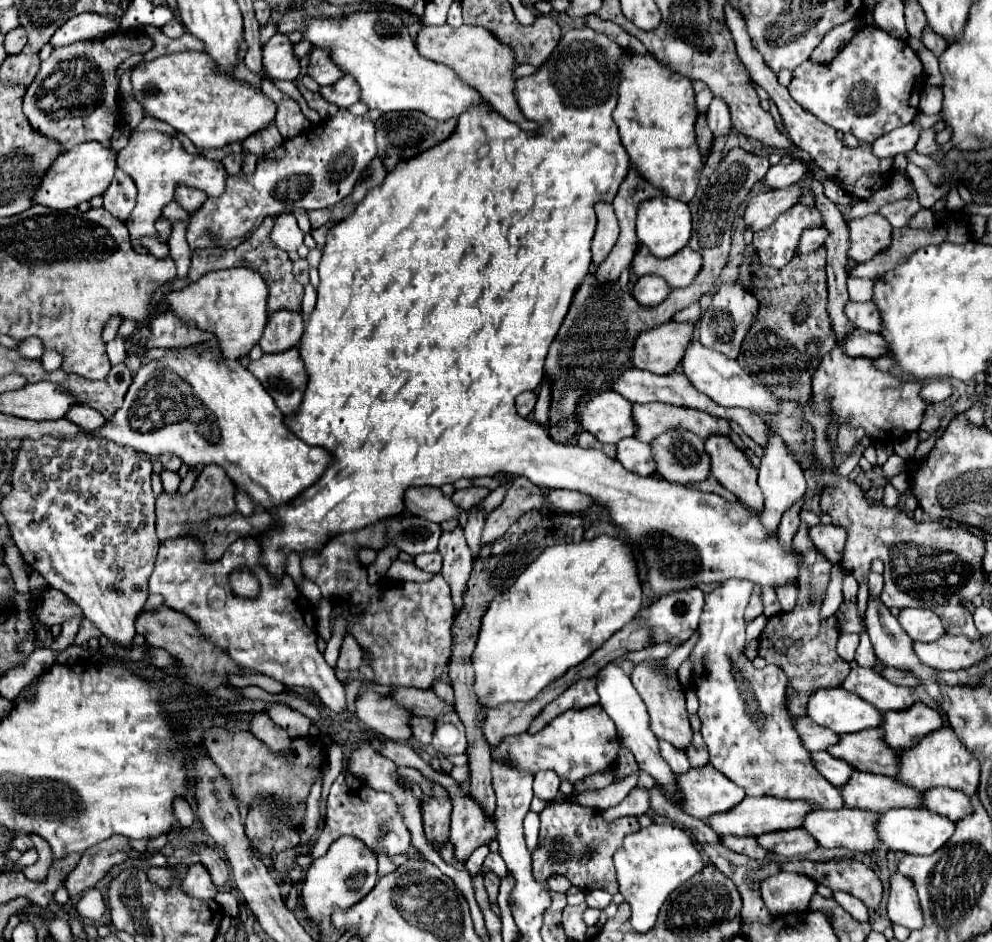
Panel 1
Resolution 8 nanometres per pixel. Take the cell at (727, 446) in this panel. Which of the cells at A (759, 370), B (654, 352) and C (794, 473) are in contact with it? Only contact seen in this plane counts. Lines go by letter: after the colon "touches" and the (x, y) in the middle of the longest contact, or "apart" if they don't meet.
A: apart
B: apart
C: touches (760, 490)

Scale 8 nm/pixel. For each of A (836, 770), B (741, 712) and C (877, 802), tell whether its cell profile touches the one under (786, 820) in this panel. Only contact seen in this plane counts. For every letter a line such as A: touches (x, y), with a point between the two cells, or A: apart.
A: apart
B: touches (783, 798)
C: apart

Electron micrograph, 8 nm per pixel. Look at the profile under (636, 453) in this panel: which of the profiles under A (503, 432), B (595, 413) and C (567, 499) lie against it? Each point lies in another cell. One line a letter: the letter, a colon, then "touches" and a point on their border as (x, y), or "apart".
A: touches (630, 470)
B: touches (624, 437)
C: apart

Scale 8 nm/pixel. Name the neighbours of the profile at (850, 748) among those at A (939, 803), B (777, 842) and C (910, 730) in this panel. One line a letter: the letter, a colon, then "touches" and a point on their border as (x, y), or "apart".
A: apart
B: apart
C: touches (887, 742)

